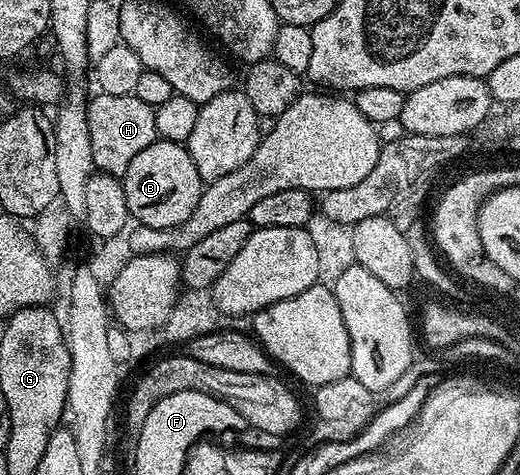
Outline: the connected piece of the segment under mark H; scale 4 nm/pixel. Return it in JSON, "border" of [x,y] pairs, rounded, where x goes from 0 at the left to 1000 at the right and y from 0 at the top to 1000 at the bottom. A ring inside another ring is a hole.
{"border":[[[188,196],[183,202],[183,208],[175,206],[165,219],[177,339],[194,366],[233,373],[246,347],[254,347],[254,335],[304,295],[296,227],[277,221],[277,213],[256,198],[223,204]]]}

